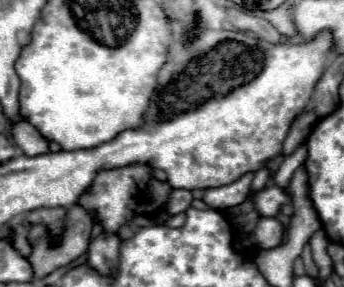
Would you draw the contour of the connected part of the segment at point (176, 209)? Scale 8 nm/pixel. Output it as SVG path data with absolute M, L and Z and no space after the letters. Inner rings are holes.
M172 190L166 200L168 214L180 214L190 206L190 192L188 190Z

